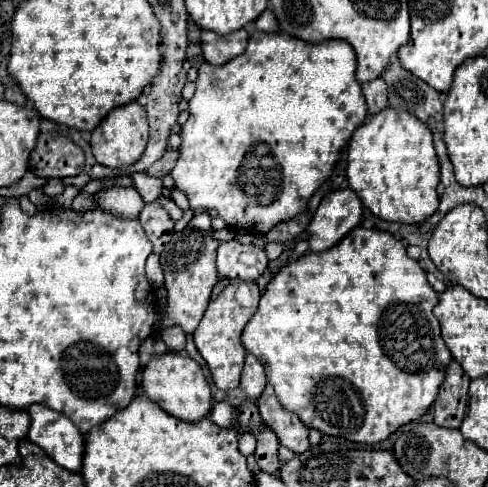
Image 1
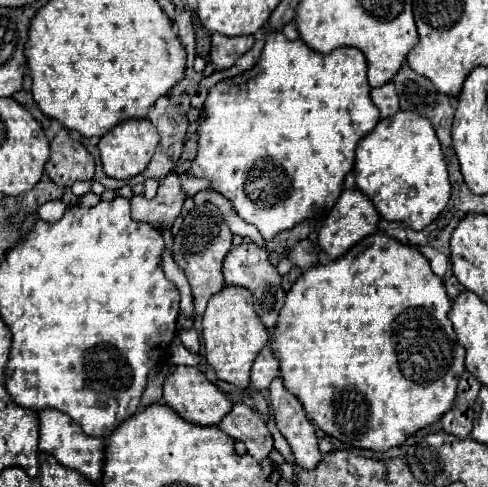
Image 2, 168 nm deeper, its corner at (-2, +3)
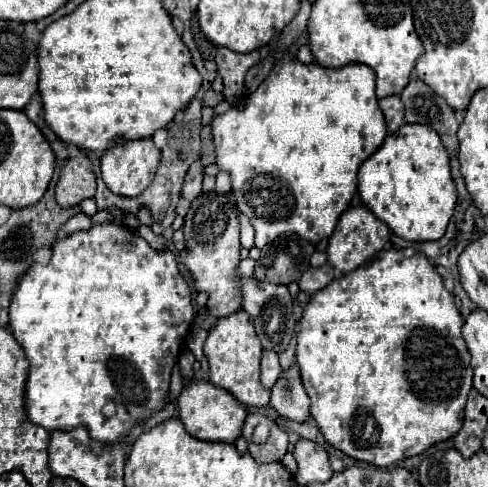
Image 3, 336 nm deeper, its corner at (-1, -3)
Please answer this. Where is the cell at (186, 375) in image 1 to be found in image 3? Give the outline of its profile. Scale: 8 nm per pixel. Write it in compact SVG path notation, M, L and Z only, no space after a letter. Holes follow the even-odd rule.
M190 380L188 384L182 386L182 392L176 400L178 406L178 416L182 424L186 426L186 432L192 434L198 440L208 440L208 442L234 442L240 438L242 422L246 418L246 406L242 406L236 398L232 398L226 390L216 388L208 380Z

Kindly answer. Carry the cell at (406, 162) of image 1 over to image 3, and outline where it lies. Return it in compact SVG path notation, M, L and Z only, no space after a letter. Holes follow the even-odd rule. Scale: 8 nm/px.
M402 124L398 134L388 134L384 144L358 170L362 202L386 226L412 242L442 238L456 206L456 186L450 176L450 160L440 136L426 124Z

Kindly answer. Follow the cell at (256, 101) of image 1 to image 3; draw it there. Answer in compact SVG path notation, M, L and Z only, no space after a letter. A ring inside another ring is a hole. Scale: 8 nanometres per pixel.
M286 48L268 78L248 94L244 108L232 106L224 114L212 118L214 164L220 172L230 176L238 210L250 218L258 248L264 248L284 232L294 232L312 244L332 236L340 214L348 208L356 192L360 164L378 150L386 138L386 122L378 108L374 80L376 74L366 64L322 68L316 62L302 64Z

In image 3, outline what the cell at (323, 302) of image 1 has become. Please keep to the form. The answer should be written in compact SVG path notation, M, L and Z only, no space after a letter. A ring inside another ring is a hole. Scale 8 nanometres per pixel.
M384 248L374 258L366 260L362 266L358 266L354 272L344 274L338 280L332 280L326 288L320 292L314 292L310 302L304 306L302 318L300 318L300 330L296 336L296 362L302 372L302 384L306 388L306 394L310 396L310 414L314 416L324 440L344 452L346 456L352 456L356 460L370 462L374 466L390 466L396 460L404 460L410 456L416 456L424 452L428 446L442 442L460 430L464 420L464 404L466 396L472 388L472 368L470 368L470 354L462 340L460 328L464 320L454 306L454 296L444 288L442 276L436 274L434 266L424 254L414 254L406 258L396 248Z

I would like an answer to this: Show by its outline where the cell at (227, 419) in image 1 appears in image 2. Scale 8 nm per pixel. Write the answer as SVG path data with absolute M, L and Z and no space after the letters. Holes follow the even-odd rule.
M235 404L233 410L221 420L219 428L231 438L241 440L247 446L247 452L255 456L255 460L267 458L273 450L273 436L265 418L247 404Z

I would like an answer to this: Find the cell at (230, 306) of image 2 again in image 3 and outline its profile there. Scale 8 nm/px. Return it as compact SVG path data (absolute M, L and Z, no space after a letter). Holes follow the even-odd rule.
M238 310L226 318L218 318L204 342L204 354L210 364L210 382L218 388L226 388L244 406L268 406L270 392L260 384L260 356L262 344L254 332L250 316Z

